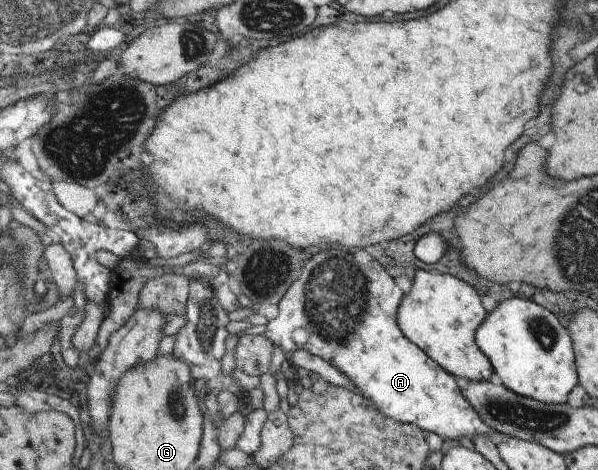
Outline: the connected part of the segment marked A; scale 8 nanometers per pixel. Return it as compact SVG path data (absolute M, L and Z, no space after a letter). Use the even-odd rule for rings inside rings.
M326 250L308 260L302 270L302 276L279 302L277 317L266 325L265 334L275 346L282 348L287 356L298 349L304 349L329 362L381 411L399 421L417 424L423 432L434 432L442 441L449 438L459 442L462 436L470 440L476 435L495 439L495 432L480 420L478 413L463 397L461 381L440 368L402 332L397 318L404 295L380 262L370 260L362 264L356 262L354 253L346 250Z

